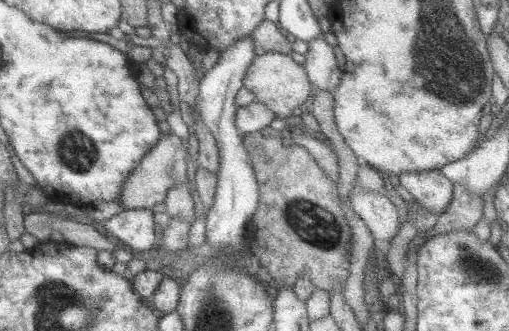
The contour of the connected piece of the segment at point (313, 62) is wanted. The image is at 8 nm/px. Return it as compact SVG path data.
M323 35L308 42L309 51L305 54L303 67L313 86L326 92L335 92L341 83L343 70L338 67L333 48Z

